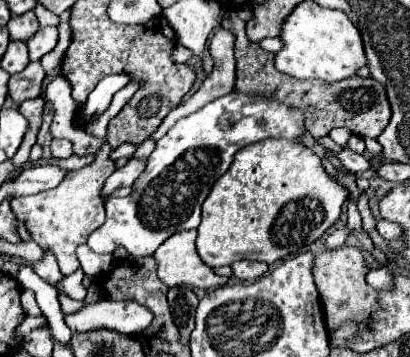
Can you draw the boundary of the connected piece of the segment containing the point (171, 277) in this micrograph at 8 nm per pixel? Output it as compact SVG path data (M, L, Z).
M179 231L159 245L159 251L151 255L157 263L157 275L167 287L197 287L211 289L227 283L227 277L219 277L211 267L203 265L195 249L197 231Z

